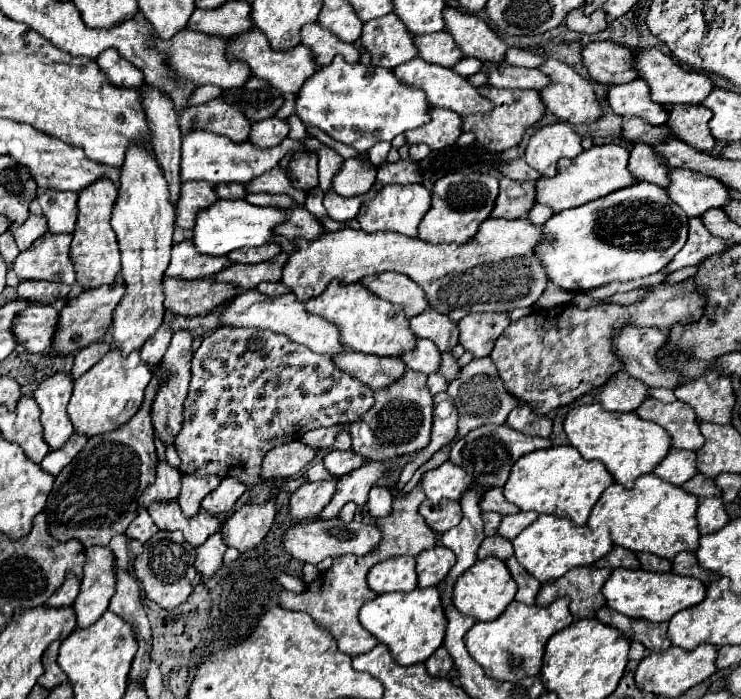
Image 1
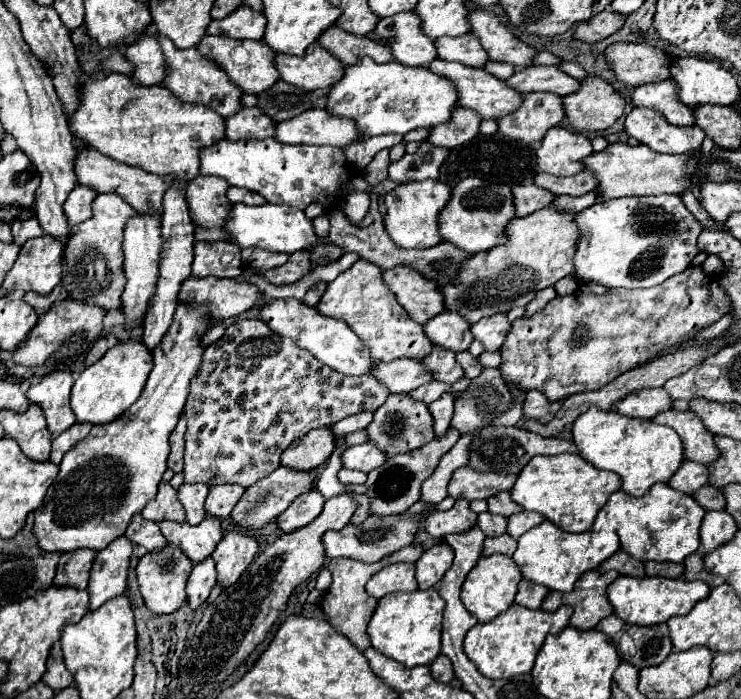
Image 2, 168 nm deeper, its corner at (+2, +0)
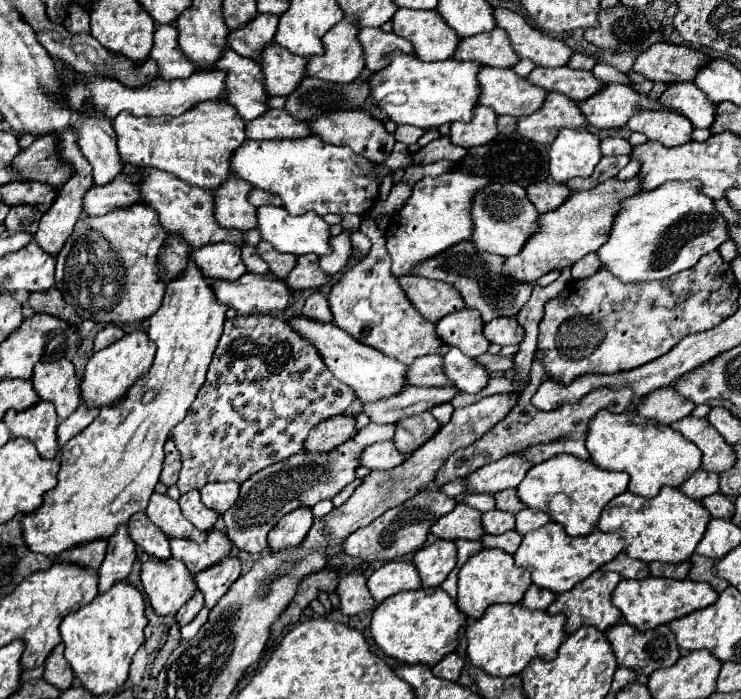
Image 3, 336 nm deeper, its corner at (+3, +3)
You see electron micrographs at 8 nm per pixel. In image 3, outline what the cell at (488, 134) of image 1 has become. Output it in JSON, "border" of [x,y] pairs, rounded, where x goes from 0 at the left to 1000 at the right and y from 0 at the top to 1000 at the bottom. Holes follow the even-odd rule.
{"border":[[[744,130],[727,159],[703,167],[698,176],[698,190],[722,205],[744,205],[754,185],[789,185],[795,176],[779,147],[757,133]]]}

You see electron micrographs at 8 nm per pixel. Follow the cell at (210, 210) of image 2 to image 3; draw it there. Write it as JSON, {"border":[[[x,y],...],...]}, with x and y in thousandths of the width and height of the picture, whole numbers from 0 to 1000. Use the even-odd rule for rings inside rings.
{"border":[[[309,253],[290,279],[290,313],[298,325],[336,330],[347,325],[347,296],[336,290],[336,273],[341,268],[331,256]]]}

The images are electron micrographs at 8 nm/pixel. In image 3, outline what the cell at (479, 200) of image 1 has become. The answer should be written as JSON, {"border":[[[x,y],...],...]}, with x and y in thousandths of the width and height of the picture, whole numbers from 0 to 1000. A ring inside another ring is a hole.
{"border":[[[663,262],[652,273],[641,279],[638,296],[638,348],[646,353],[646,359],[668,362],[676,368],[692,368],[700,365],[714,339],[727,325],[727,302],[719,296],[719,290],[711,282],[711,273],[698,262]]]}

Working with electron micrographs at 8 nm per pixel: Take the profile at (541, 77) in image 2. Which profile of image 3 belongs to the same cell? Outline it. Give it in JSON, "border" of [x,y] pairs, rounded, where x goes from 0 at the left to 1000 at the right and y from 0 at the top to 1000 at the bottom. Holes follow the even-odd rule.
{"border":[[[722,96],[711,113],[719,122],[727,122],[738,130],[760,133],[776,147],[789,144],[798,136],[806,136],[806,130],[811,130],[811,124],[816,124],[816,119],[811,113],[806,113],[798,102],[781,102],[781,99],[771,99],[771,96],[752,96],[752,99]]]}

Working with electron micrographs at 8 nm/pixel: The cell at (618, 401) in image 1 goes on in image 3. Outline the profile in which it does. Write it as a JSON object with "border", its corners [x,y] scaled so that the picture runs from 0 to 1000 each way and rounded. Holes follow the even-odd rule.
{"border":[[[895,554],[895,557],[887,557],[887,559],[876,562],[870,568],[870,577],[862,579],[860,591],[873,597],[873,599],[884,599],[889,605],[906,608],[911,602],[919,602],[919,599],[930,597],[935,585],[938,585],[935,574],[924,571],[922,565],[916,565],[906,554]]]}

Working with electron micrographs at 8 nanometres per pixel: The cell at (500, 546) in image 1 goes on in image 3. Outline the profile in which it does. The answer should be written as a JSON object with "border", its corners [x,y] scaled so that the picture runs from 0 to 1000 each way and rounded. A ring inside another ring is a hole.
{"border":[[[684,760],[684,763],[676,763],[676,765],[652,765],[652,771],[649,771],[655,785],[671,783],[671,785],[679,785],[690,794],[698,788],[703,774],[706,774],[706,768],[698,760]]]}

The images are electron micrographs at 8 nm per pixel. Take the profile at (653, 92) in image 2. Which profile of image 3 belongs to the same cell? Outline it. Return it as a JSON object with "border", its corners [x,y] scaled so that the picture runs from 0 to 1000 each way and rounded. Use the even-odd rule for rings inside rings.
{"border":[[[938,119],[903,122],[892,136],[892,147],[897,153],[914,156],[919,165],[924,165],[935,176],[935,182],[957,185],[962,179],[962,165],[968,150],[957,144],[954,136],[938,124]]]}

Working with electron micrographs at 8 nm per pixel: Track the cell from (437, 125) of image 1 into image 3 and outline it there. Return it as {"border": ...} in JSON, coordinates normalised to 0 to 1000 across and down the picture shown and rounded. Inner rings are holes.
{"border":[[[646,150],[641,167],[633,176],[609,179],[609,205],[619,210],[655,207],[671,196],[671,162],[663,153]]]}

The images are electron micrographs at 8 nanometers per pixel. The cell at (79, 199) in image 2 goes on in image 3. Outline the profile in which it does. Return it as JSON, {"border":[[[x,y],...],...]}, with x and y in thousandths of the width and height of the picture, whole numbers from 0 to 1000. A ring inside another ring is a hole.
{"border":[[[161,250],[142,268],[128,265],[112,282],[117,308],[142,308],[152,299],[169,299],[188,288],[190,279],[185,279],[185,268],[179,268],[179,250]]]}

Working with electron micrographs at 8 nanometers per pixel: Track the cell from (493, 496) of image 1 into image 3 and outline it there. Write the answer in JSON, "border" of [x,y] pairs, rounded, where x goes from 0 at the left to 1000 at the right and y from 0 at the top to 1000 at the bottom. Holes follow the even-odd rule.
{"border":[[[682,700],[676,705],[668,705],[668,717],[671,717],[671,728],[676,731],[690,731],[690,734],[700,734],[703,728],[709,728],[711,722],[698,711],[698,700]]]}

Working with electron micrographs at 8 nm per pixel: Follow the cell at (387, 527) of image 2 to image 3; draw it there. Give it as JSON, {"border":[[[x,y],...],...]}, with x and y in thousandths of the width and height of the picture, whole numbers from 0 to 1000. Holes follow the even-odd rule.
{"border":[[[571,702],[563,711],[549,714],[544,722],[520,731],[514,740],[509,740],[495,754],[487,754],[479,763],[474,763],[463,777],[463,788],[471,791],[474,797],[495,803],[495,805],[530,803],[530,800],[538,800],[549,791],[560,791],[576,774],[576,765],[579,765],[579,757],[584,754],[584,748],[590,748],[592,740],[611,731],[614,722],[617,722],[614,711],[606,711],[595,702],[590,702],[590,705]]]}

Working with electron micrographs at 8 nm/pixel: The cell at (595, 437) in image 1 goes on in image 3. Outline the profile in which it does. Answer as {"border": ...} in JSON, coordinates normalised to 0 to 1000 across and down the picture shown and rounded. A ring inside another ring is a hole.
{"border":[[[808,588],[792,619],[792,642],[798,660],[819,674],[843,674],[849,677],[849,702],[865,711],[884,711],[892,697],[919,697],[930,680],[946,671],[946,642],[924,628],[916,617],[903,608],[870,599],[857,588],[841,588],[835,594],[825,588]]]}

